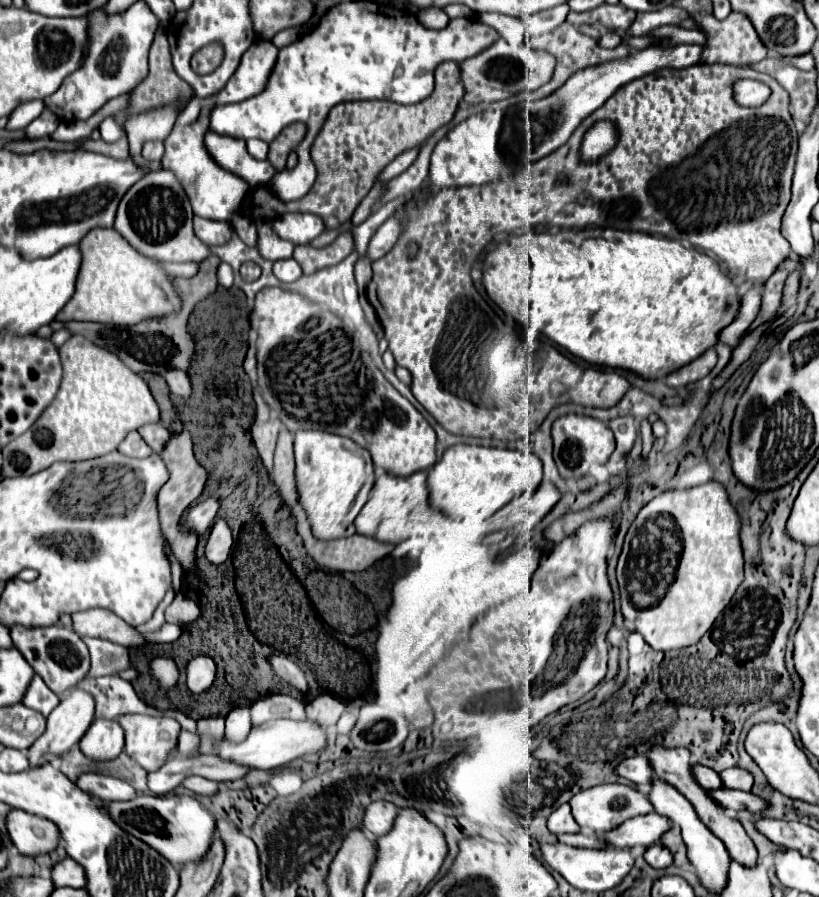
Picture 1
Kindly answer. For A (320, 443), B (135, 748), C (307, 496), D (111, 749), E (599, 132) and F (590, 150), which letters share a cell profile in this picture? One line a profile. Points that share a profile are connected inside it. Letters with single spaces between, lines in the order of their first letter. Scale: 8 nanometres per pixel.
A C
B
D
E F

